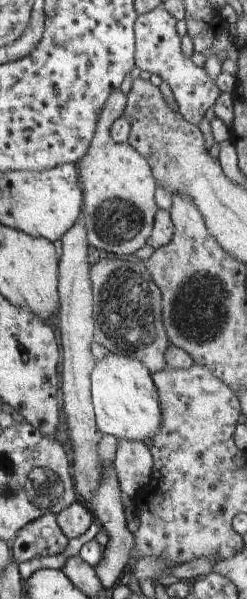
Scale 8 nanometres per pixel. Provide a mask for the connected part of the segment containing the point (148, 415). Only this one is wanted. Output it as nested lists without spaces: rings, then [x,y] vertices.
[[[110,350],[103,360],[97,359],[91,380],[98,431],[128,442],[143,442],[149,445],[160,433],[162,409],[160,394],[148,366],[135,358],[115,354]]]

